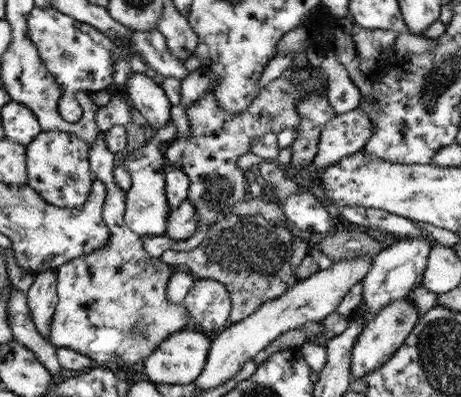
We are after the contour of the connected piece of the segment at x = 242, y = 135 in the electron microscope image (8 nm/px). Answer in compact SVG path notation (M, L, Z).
M313 67L310 70L310 79L307 86L296 87L282 75L274 82L270 82L268 88L261 90L259 97L251 103L247 113L230 115L226 113L214 94L206 92L204 97L188 105L186 108L190 120L190 138L174 138L164 145L163 152L166 164L179 168L190 181L187 199L196 208L198 226L194 234L184 242L172 242L172 248L176 250L191 250L196 248L208 234L208 229L230 215L230 209L236 203L250 197L248 187L253 174L242 171L238 167L238 158L250 153L250 145L254 139L269 133L280 133L287 128L298 126L298 114L296 114L296 100L310 89L327 88L328 75L322 68Z

